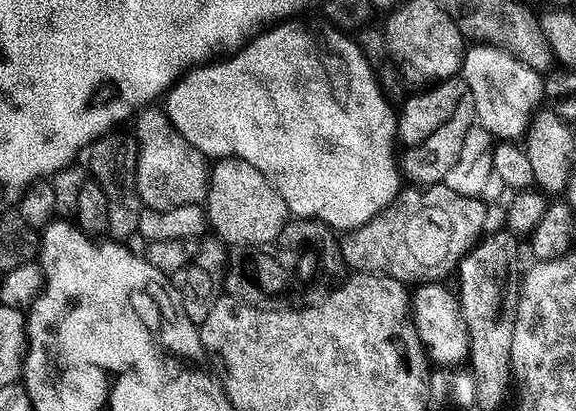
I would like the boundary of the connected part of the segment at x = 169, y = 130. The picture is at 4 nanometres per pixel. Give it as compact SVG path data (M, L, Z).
M157 107L142 109L135 118L136 127L132 129L136 138L136 190L141 202L152 209L166 209L170 206L201 204L208 194L208 181L211 173L208 159L196 148L191 147L183 136L172 126L165 110Z

